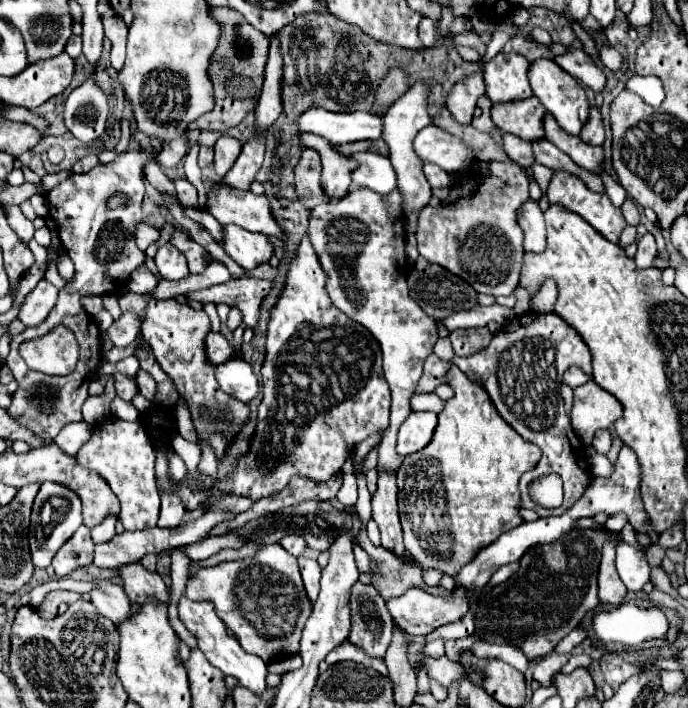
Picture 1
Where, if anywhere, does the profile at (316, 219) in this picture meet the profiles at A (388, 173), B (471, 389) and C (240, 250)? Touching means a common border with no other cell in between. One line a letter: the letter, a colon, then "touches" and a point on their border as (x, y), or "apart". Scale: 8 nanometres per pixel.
A: touches (377, 192)
B: touches (400, 464)
C: apart

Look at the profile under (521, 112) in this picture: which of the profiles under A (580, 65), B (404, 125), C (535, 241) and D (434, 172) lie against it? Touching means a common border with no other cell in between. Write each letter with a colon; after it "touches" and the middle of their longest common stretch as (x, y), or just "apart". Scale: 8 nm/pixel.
A: apart
B: apart
C: apart
D: apart

